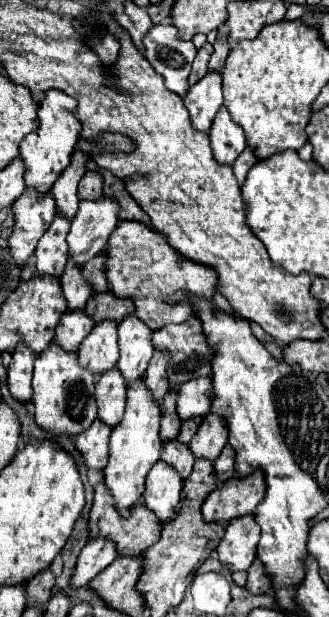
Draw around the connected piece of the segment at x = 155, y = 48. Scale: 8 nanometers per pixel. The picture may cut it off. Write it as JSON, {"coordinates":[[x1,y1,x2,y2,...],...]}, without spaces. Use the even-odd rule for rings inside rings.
{"coordinates":[[153,26,143,38,143,44,147,60,155,72,163,76,165,86,179,96,185,96,189,90,191,62,197,52,193,42,181,40,175,26]]}

